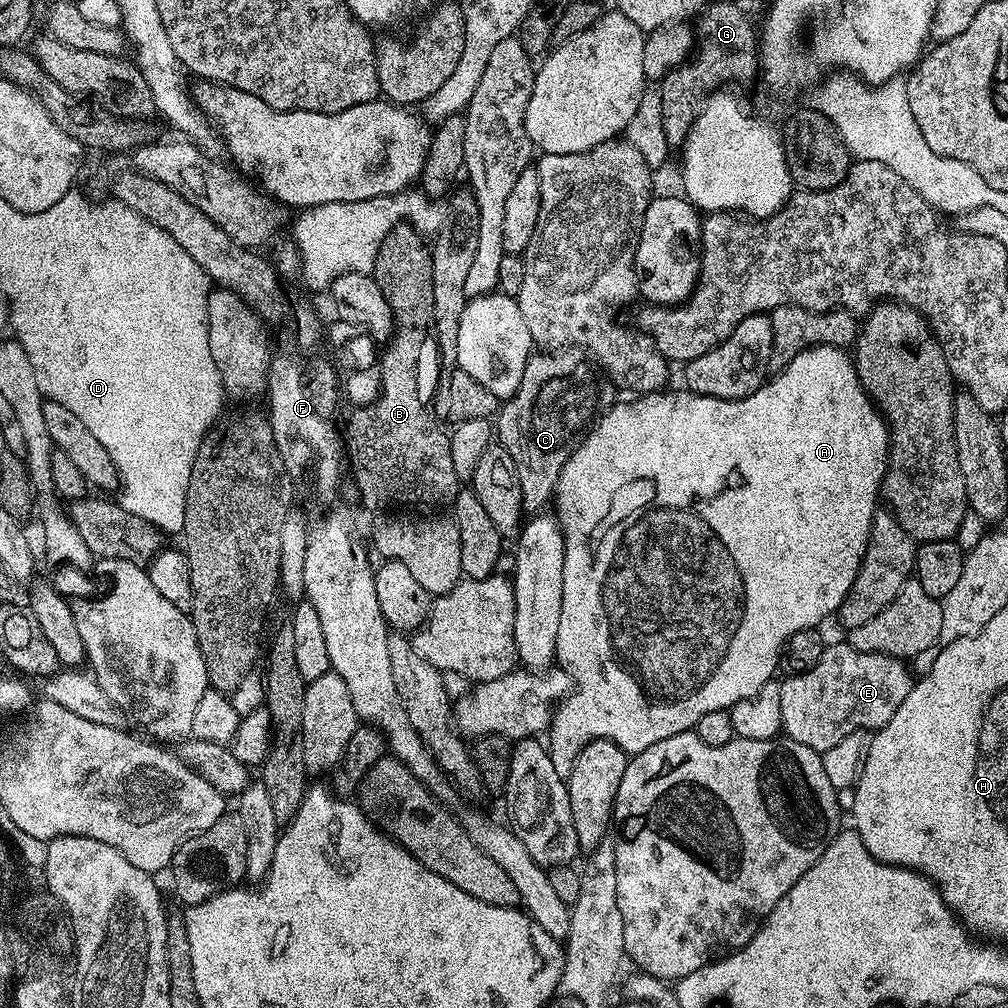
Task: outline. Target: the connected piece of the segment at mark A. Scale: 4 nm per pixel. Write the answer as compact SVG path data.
M818 344L814 348L802 350L789 362L785 368L779 369L767 382L760 385L754 394L750 394L741 400L723 400L713 396L703 396L697 392L679 390L680 392L668 392L661 390L632 398L629 404L617 402L592 425L590 431L581 440L580 445L572 452L572 457L562 466L562 474L556 483L554 493L554 515L560 521L560 529L564 535L564 565L562 566L562 618L558 618L558 642L556 643L555 663L568 673L572 680L574 691L555 709L551 725L546 733L548 757L554 762L554 770L565 778L570 774L578 754L592 740L609 740L619 746L623 752L635 754L646 750L646 746L654 746L654 742L662 742L662 738L674 738L674 734L682 734L695 729L698 718L711 714L714 710L730 710L738 702L746 698L754 698L762 686L766 686L768 680L777 675L780 657L784 651L784 645L798 630L807 628L819 629L820 623L827 616L835 617L848 591L854 586L854 578L862 566L862 558L866 554L866 546L870 542L872 533L872 519L878 507L878 501L882 496L884 476L888 473L888 449L890 447L890 429L888 422L879 408L872 403L868 393L860 385L860 379L856 373L853 357L845 349L831 348L828 344Z

